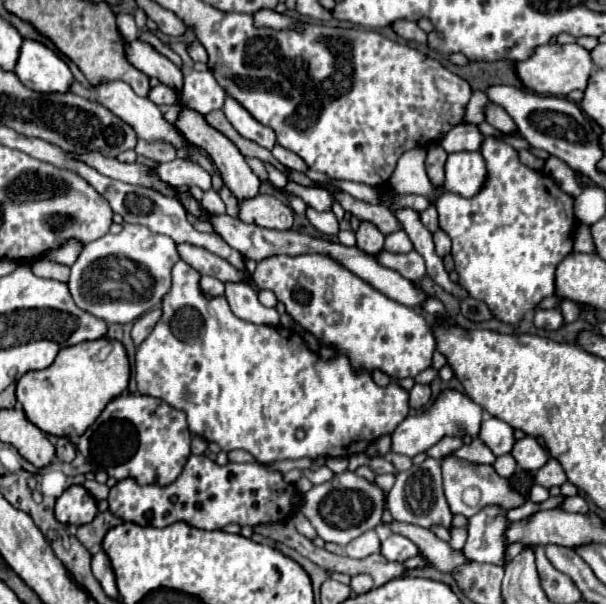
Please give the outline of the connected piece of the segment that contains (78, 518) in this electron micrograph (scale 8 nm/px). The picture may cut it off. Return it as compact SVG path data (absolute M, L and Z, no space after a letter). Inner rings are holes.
M69 486L55 504L55 518L63 524L89 524L97 514L97 500L83 486Z

